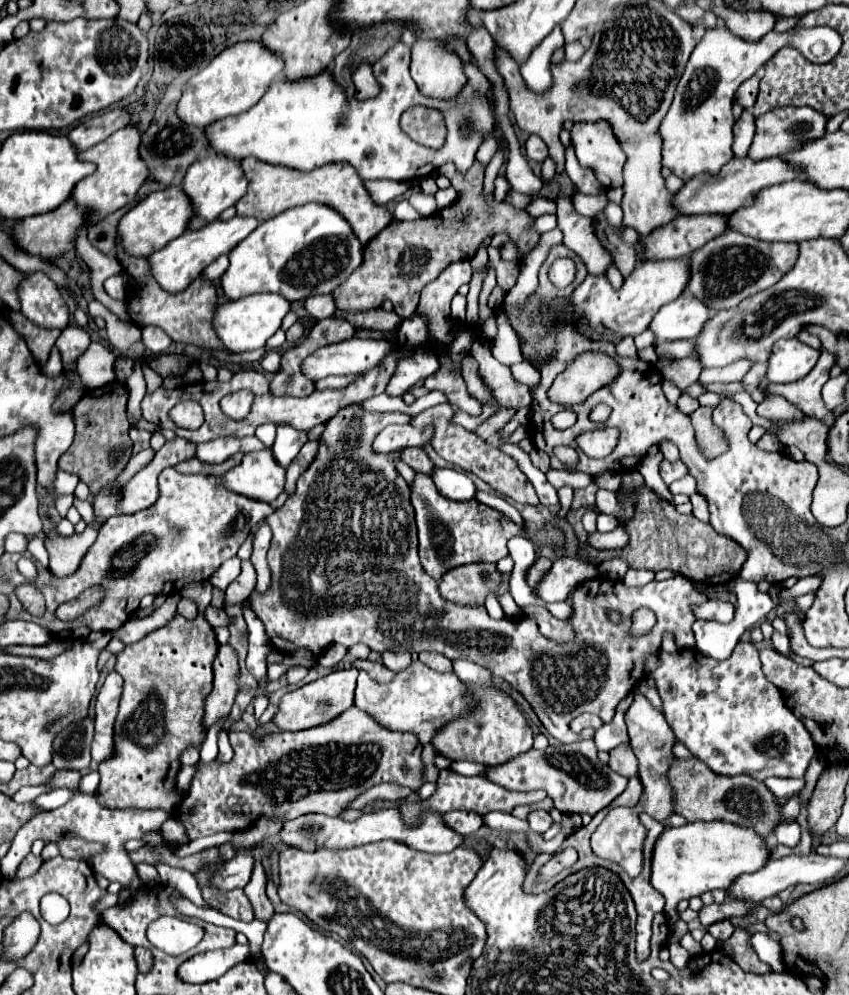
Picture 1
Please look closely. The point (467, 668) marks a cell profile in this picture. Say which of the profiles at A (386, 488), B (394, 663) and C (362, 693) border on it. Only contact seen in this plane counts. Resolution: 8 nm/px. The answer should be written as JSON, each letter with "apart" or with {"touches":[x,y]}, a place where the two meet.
{"A":{"touches":[476,664]},"B":"apart","C":{"touches":[458,677]}}

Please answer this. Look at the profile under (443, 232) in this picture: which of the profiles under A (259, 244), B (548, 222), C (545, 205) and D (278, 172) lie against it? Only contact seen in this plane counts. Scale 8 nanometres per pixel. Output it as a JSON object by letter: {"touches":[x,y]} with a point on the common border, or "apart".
{"A":{"touches":[351,272]},"B":{"touches":[533,229]},"C":{"touches":[528,213]},"D":{"touches":[379,232]}}

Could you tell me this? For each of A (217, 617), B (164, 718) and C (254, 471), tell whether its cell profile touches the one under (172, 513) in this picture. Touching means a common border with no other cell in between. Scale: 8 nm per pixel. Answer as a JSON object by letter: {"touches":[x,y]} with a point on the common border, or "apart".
{"A":"apart","B":{"touches":[192,582]},"C":{"touches":[240,494]}}

